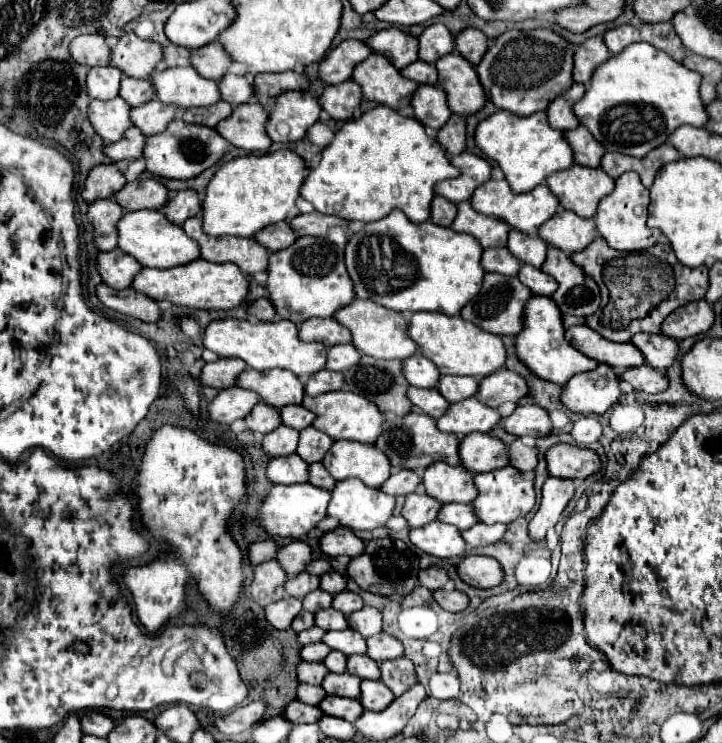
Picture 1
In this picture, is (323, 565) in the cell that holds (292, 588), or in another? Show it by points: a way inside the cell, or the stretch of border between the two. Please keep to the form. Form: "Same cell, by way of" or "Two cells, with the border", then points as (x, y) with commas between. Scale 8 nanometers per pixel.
Two cells, with the border (305, 571), (309, 572), (309, 574), (314, 574), (315, 576), (320, 577)

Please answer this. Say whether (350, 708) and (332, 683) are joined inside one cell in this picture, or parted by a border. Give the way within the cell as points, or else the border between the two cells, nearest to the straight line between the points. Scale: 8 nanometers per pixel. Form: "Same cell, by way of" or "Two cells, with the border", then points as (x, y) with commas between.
Two cells, with the border (326, 695), (335, 695), (338, 697), (358, 699)

